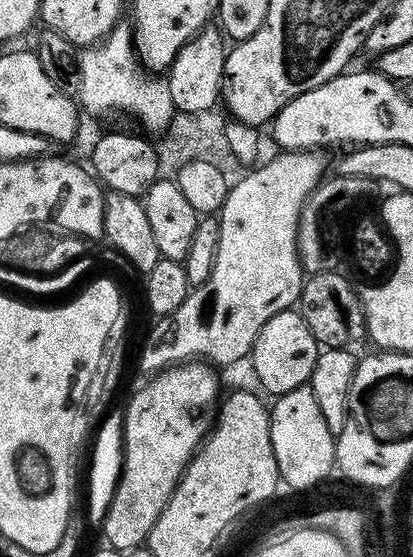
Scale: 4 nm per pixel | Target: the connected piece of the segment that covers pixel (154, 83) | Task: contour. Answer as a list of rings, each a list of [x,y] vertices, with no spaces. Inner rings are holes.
[[[125,22],[115,24],[104,40],[87,47],[81,53],[78,70],[82,81],[77,90],[77,95],[82,96],[81,107],[99,108],[102,112],[119,108],[122,112],[131,112],[146,128],[169,129],[175,119],[173,116],[176,116],[176,109],[172,102],[172,94],[168,90],[168,79],[160,78],[158,76],[161,75],[158,74],[145,76],[142,73],[143,65],[136,55],[132,28],[129,23],[127,24]]]

